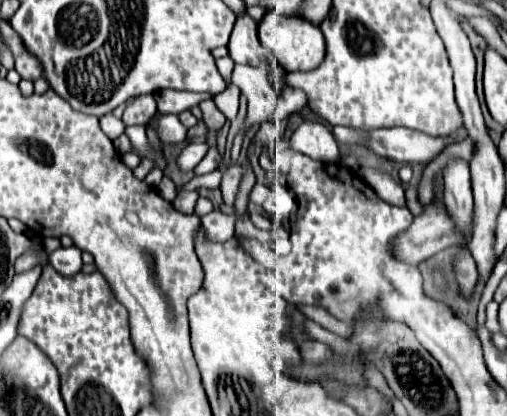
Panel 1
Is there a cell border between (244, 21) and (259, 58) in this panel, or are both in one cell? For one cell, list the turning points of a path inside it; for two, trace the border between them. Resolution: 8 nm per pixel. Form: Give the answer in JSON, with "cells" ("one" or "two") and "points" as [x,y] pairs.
{"cells":"one","points":[[245,50]]}

